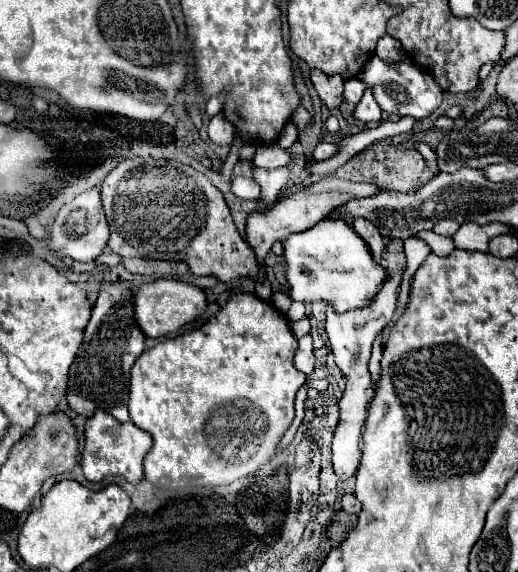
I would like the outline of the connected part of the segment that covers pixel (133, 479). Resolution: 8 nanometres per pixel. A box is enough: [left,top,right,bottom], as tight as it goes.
[81,411,153,485]

